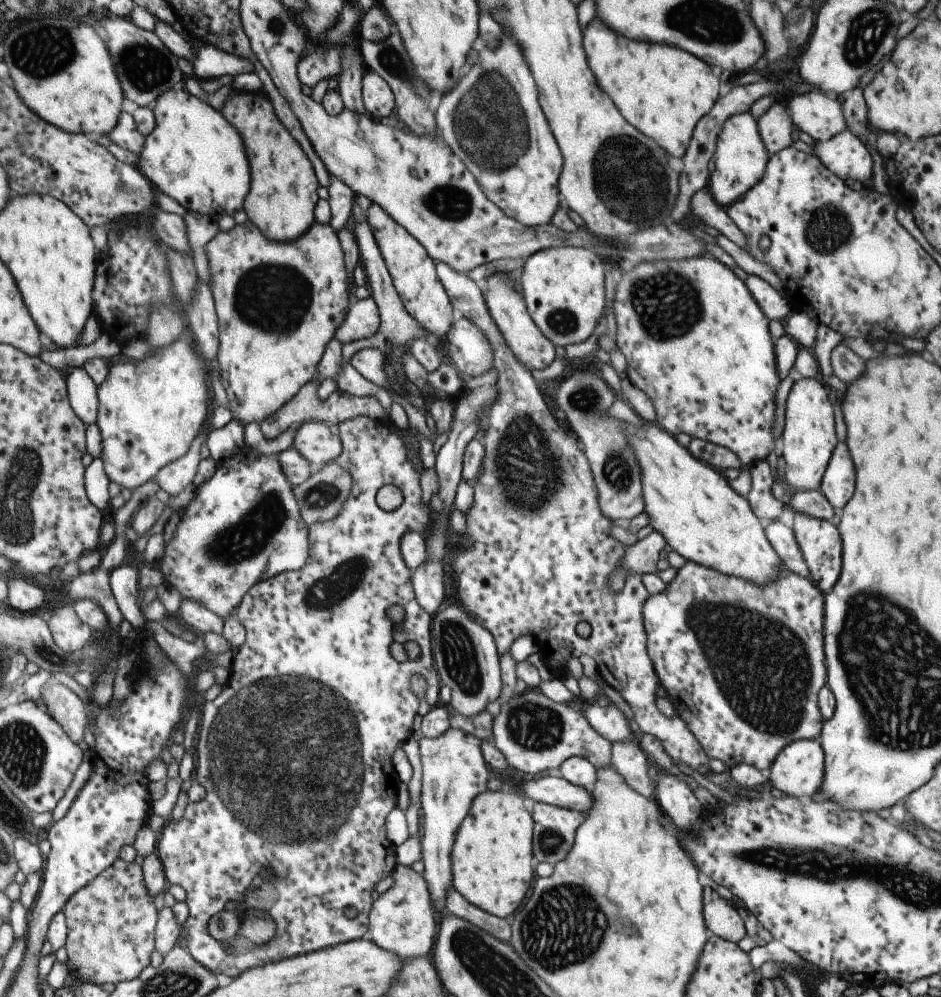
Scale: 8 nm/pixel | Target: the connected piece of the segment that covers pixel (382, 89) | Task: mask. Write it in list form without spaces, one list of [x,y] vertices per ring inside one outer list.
[[[366,68],[362,76],[361,102],[363,108],[375,120],[389,116],[393,112],[395,101],[387,83],[376,73]]]

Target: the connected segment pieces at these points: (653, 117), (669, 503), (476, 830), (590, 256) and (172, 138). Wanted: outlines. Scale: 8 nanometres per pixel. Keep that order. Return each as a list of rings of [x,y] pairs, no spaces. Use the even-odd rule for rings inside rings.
[[[595,16],[582,30],[582,46],[599,88],[613,100],[621,116],[653,138],[669,156],[681,158],[697,120],[717,100],[717,78],[707,64],[671,46],[619,38],[601,26]]]
[[[641,419],[640,427],[623,420],[619,422],[641,468],[643,510],[649,518],[649,525],[663,536],[665,544],[686,561],[707,566],[727,576],[743,578],[755,586],[771,584],[783,574],[780,558],[765,537],[764,524],[753,514],[746,498],[739,496],[720,472],[693,458],[685,447],[675,441],[675,437],[653,422]]]
[[[503,787],[500,790],[485,790],[475,795],[461,826],[455,832],[451,844],[451,882],[453,888],[473,906],[496,916],[511,919],[512,914],[523,904],[535,878],[532,858],[532,818],[523,806],[523,797],[515,790]]]
[[[550,247],[525,259],[518,282],[533,324],[553,346],[583,342],[599,322],[605,308],[604,260],[583,247]]]
[[[182,83],[159,94],[151,109],[155,126],[144,137],[136,166],[152,186],[186,210],[214,222],[241,210],[251,174],[243,142],[233,126],[203,98],[189,94]]]

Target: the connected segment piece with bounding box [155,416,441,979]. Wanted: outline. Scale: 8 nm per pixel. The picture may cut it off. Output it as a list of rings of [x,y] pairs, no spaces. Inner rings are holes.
[[[355,416],[345,422],[339,422],[333,428],[338,434],[341,445],[341,454],[335,458],[335,464],[347,470],[351,476],[351,488],[347,498],[343,498],[343,506],[339,514],[331,520],[325,522],[315,522],[307,526],[308,555],[305,564],[299,570],[285,571],[276,574],[267,580],[251,585],[242,601],[236,606],[233,616],[239,620],[239,624],[245,630],[245,642],[231,655],[231,668],[228,670],[228,679],[222,686],[219,695],[211,702],[203,703],[201,710],[201,726],[197,734],[197,756],[195,756],[195,779],[193,782],[203,786],[205,796],[199,802],[188,802],[185,805],[181,819],[175,821],[168,819],[162,826],[161,838],[157,842],[157,858],[159,858],[166,878],[167,885],[177,884],[185,890],[185,902],[187,902],[187,918],[182,925],[183,936],[187,939],[185,948],[199,966],[209,970],[211,974],[225,974],[232,979],[239,976],[245,969],[251,966],[263,966],[271,964],[271,960],[281,960],[289,956],[299,956],[318,950],[331,948],[332,946],[363,939],[366,937],[368,914],[373,902],[371,892],[375,884],[387,876],[391,877],[396,866],[395,845],[391,843],[385,835],[385,816],[396,807],[397,788],[399,788],[399,778],[391,767],[391,754],[397,747],[401,747],[403,742],[412,734],[411,722],[417,712],[419,700],[413,694],[409,682],[411,676],[419,674],[425,678],[425,700],[430,705],[437,705],[439,700],[440,680],[437,671],[434,669],[434,658],[431,654],[431,618],[415,600],[413,588],[411,588],[412,571],[405,566],[399,550],[399,540],[405,536],[405,532],[417,532],[423,538],[427,538],[427,528],[431,526],[432,513],[429,512],[428,504],[421,502],[421,487],[419,486],[419,473],[415,473],[414,466],[407,459],[407,450],[396,431],[391,429],[390,423],[385,420],[371,421],[367,416]],[[391,484],[398,488],[402,495],[402,502],[399,507],[391,511],[381,510],[375,503],[375,494],[381,486]],[[390,604],[400,604],[405,610],[405,630],[411,630],[411,640],[419,646],[419,656],[415,660],[406,659],[397,662],[389,652],[393,643],[391,636],[392,623],[385,616],[385,608]],[[263,867],[269,867],[273,871],[269,875],[267,887],[275,889],[277,900],[272,904],[271,916],[275,922],[275,936],[263,946],[254,946],[245,954],[225,954],[221,944],[216,942],[207,933],[207,922],[213,914],[223,910],[225,904],[236,902],[241,904],[244,892],[251,884],[253,876],[259,874]],[[345,906],[355,910],[355,916],[345,918]]]

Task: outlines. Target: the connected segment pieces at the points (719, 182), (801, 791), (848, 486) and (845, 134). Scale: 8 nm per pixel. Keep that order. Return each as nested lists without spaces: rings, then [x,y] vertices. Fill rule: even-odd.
[[[739,112],[725,118],[717,134],[716,149],[713,155],[715,156],[713,171],[708,175],[705,187],[709,190],[711,198],[715,200],[715,204],[724,208],[731,202],[739,200],[747,190],[751,190],[751,186],[759,182],[759,178],[763,178],[763,170],[770,157],[759,138],[756,119],[749,112]]]
[[[801,739],[784,746],[771,762],[768,780],[772,788],[793,798],[814,798],[821,786],[824,774],[824,758],[817,740]]]
[[[838,442],[829,457],[829,462],[823,471],[818,490],[831,504],[833,510],[845,506],[845,502],[853,494],[853,478],[855,470],[847,452],[847,446]]]
[[[845,129],[829,140],[813,140],[810,146],[813,156],[841,180],[859,180],[870,176],[871,154],[857,140],[855,134]]]

